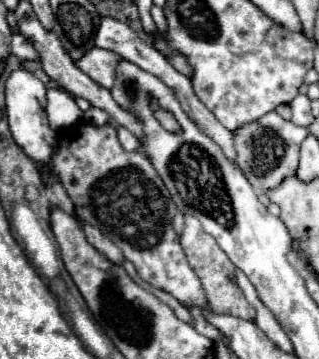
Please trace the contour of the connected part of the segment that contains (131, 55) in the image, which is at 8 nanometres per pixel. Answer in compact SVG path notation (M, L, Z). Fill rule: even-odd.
M101 18L99 34L95 34L95 46L105 48L105 50L113 50L113 52L117 52L121 58L125 58L125 60L137 64L139 68L143 68L145 72L157 76L167 88L171 88L171 90L175 92L175 96L177 96L177 100L179 100L183 112L197 124L197 128L199 128L203 134L207 134L215 144L219 144L221 150L223 150L223 154L225 154L233 164L237 164L237 162L235 162L237 156L235 156L235 138L233 138L233 132L229 132L223 124L217 122L217 118L215 118L215 116L213 116L213 114L199 102L199 98L195 96L189 78L183 76L181 72L177 72L177 70L171 66L171 62L169 62L159 50L155 50L153 46L145 44L145 42L143 42L143 40L141 40L141 38L127 26L127 24L119 22L119 20L113 20L113 18Z

